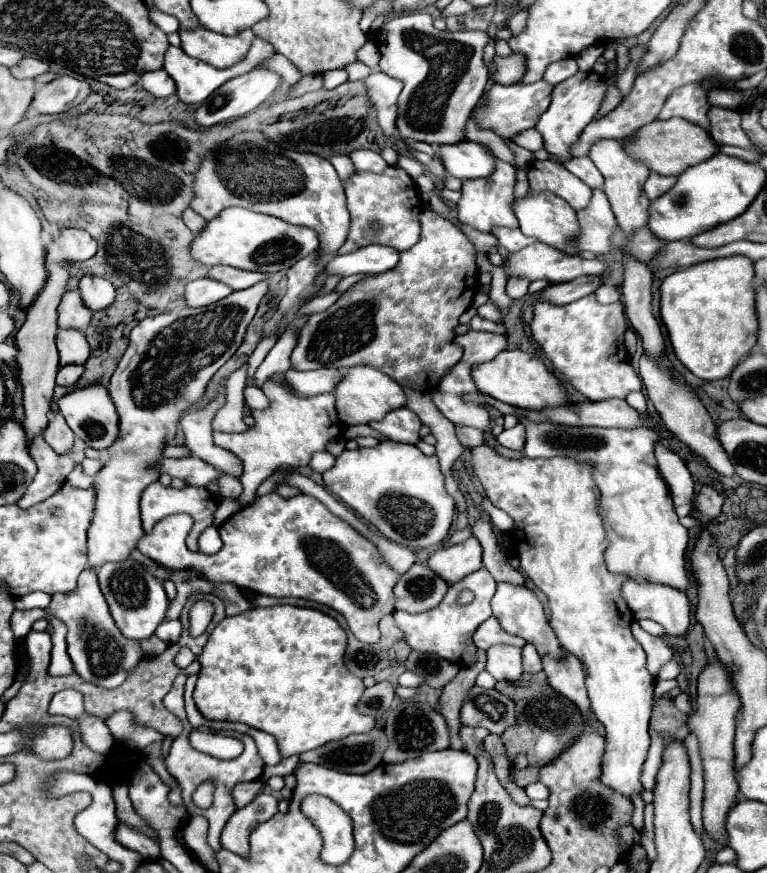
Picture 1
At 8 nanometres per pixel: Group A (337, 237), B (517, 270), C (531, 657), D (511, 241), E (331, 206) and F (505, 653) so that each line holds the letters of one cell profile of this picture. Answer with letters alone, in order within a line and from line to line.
A E
B
C
D
F

